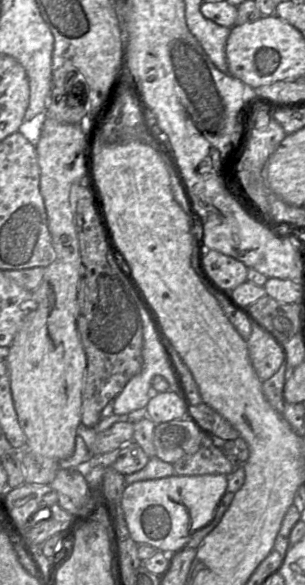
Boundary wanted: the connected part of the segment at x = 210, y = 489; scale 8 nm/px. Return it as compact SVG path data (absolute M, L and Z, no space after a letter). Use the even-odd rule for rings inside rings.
M173 475L127 485L121 498L124 519L131 538L159 551L183 548L198 529L209 524L226 492L227 475Z

